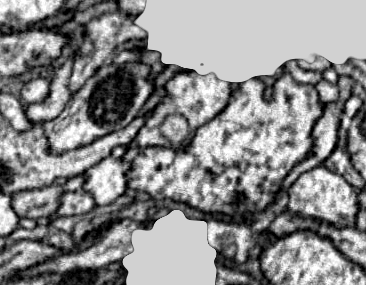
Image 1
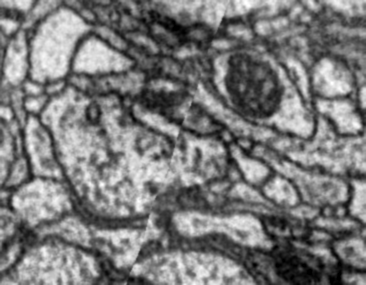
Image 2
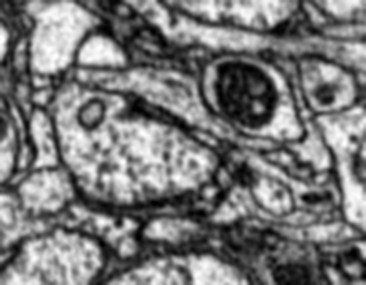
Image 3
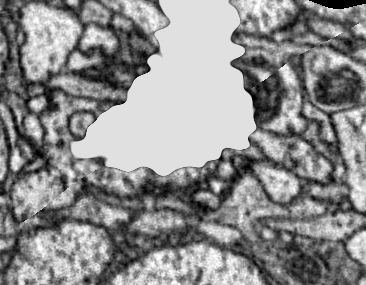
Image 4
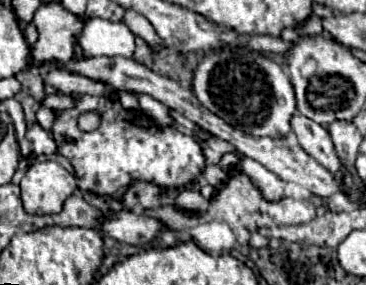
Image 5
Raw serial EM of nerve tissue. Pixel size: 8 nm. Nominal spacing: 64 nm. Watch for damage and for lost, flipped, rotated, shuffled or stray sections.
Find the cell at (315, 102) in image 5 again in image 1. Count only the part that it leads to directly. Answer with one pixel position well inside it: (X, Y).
(35, 91)

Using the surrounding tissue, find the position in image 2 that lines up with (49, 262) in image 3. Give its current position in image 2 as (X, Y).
(45, 271)

